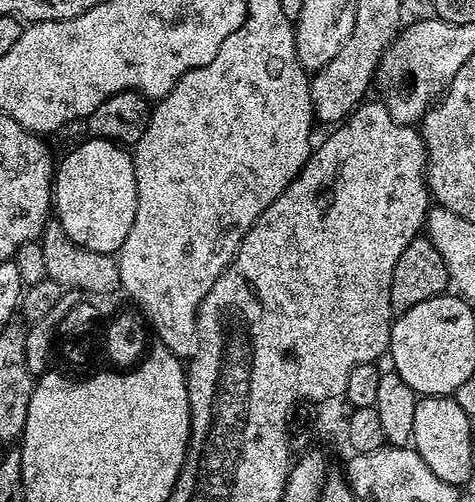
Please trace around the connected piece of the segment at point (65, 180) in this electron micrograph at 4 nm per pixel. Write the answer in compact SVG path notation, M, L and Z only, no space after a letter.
M86 138L86 143L78 145L74 151L60 156L55 167L53 180L53 207L56 222L61 224L63 233L75 245L95 253L113 255L120 252L123 241L127 241L127 233L131 233L131 225L137 212L137 186L135 185L135 169L133 156L124 146L106 139Z

